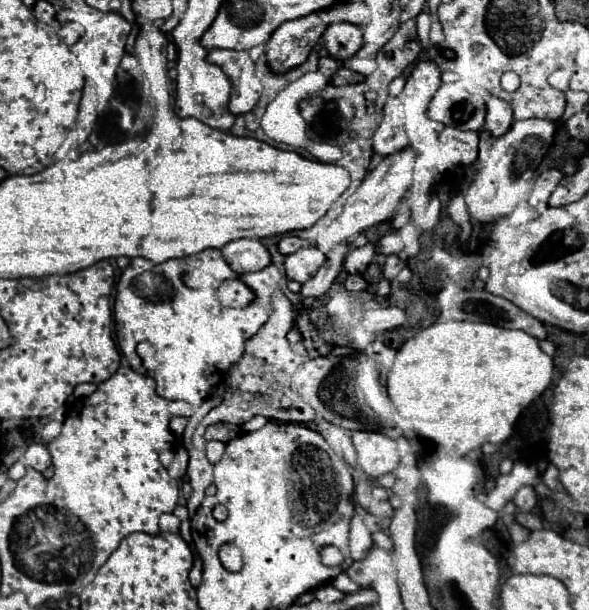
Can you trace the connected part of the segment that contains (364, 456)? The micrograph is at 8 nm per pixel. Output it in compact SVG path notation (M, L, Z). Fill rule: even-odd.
M354 432L354 448L358 452L358 466L370 476L380 478L386 472L394 472L400 462L396 442L380 432Z

